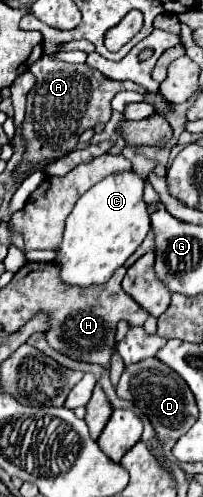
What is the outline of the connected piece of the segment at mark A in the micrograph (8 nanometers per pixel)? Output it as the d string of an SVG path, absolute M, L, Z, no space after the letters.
M43 55L39 61L35 61L29 71L35 75L35 87L27 95L27 113L23 121L23 137L27 141L27 153L25 159L17 171L17 177L23 175L25 169L37 165L43 161L55 161L63 155L67 155L71 149L75 149L79 135L95 127L97 123L107 123L111 119L111 99L119 91L137 91L145 93L145 89L137 83L129 81L111 81L105 79L97 69L73 63L55 61L49 55Z

